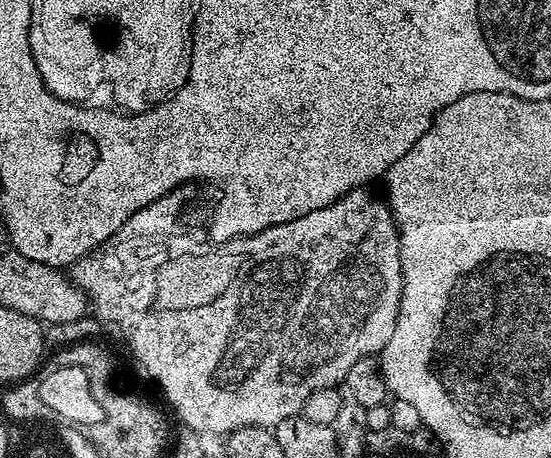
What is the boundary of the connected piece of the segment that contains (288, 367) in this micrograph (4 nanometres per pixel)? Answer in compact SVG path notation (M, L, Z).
M185 188L172 190L167 196L147 204L147 208L135 212L135 216L131 216L127 224L119 228L119 232L115 232L102 246L96 246L71 267L71 281L85 295L92 313L94 310L103 321L117 325L117 330L121 333L122 340L129 345L138 368L161 389L166 404L177 413L178 423L182 427L201 435L218 436L228 436L232 430L248 426L276 428L283 420L300 415L307 396L312 396L323 388L340 387L345 381L347 371L358 360L380 355L387 340L391 340L391 332L395 332L403 288L401 245L388 201L380 197L377 199L369 188L352 190L335 204L319 208L315 212L307 212L307 216L299 216L299 220L275 224L263 232L250 234L248 238L234 238L232 242L214 244L204 237L201 239L199 235L192 234L185 227L181 213L189 206L187 191Z

